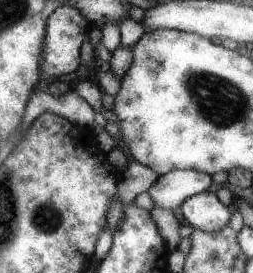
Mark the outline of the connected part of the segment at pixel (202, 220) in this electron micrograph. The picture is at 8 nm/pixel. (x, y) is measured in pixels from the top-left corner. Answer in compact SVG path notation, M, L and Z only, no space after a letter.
M206 190L188 196L179 208L193 229L209 232L223 228L232 216L217 196Z

